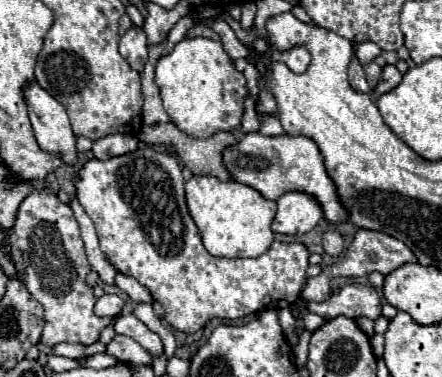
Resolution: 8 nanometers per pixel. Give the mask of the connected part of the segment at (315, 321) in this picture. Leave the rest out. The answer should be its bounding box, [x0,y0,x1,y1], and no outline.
[300,302,324,332]

